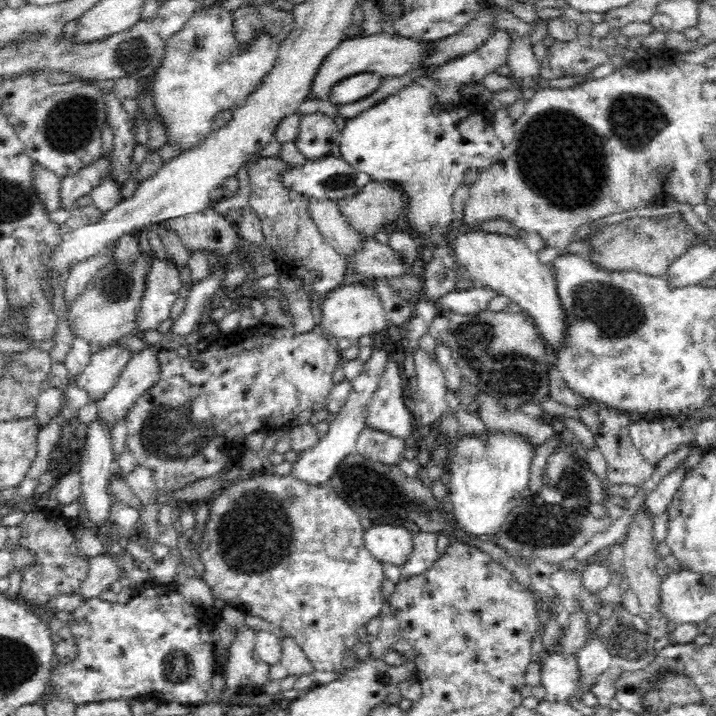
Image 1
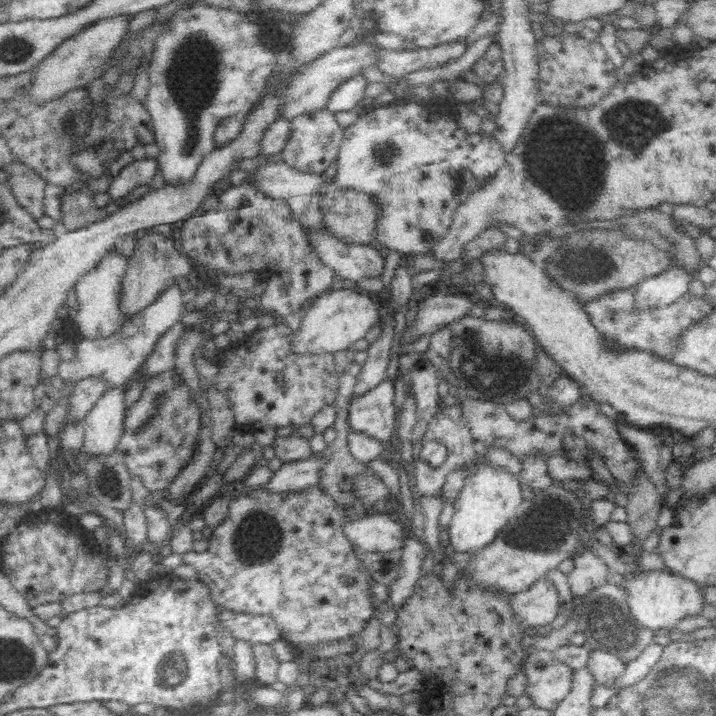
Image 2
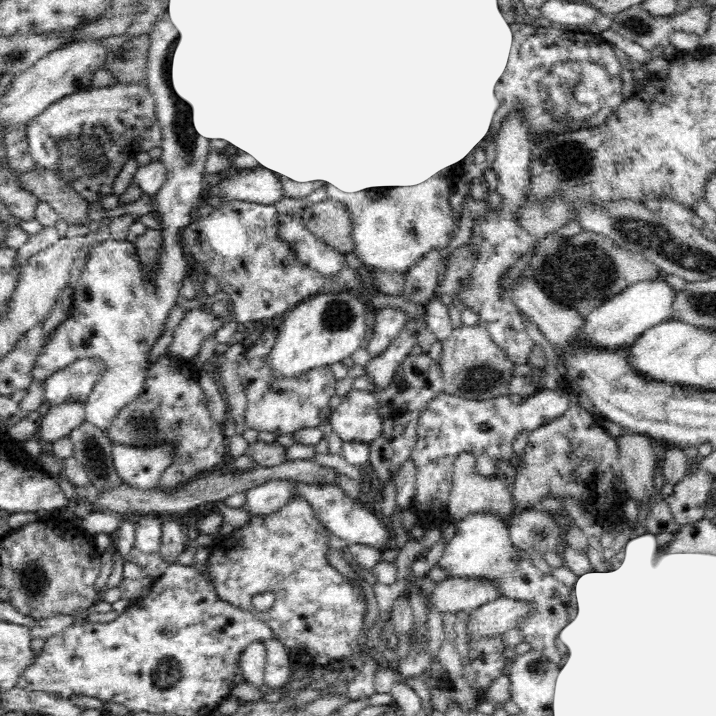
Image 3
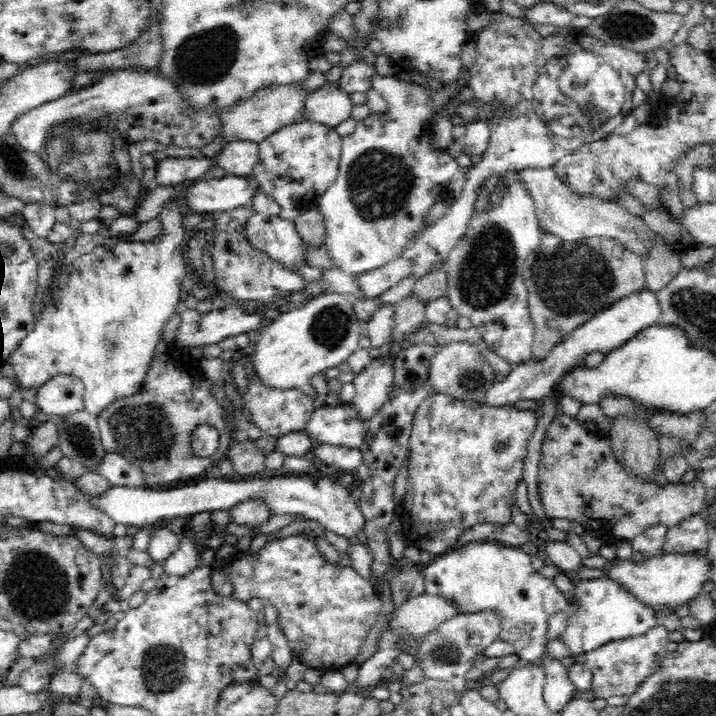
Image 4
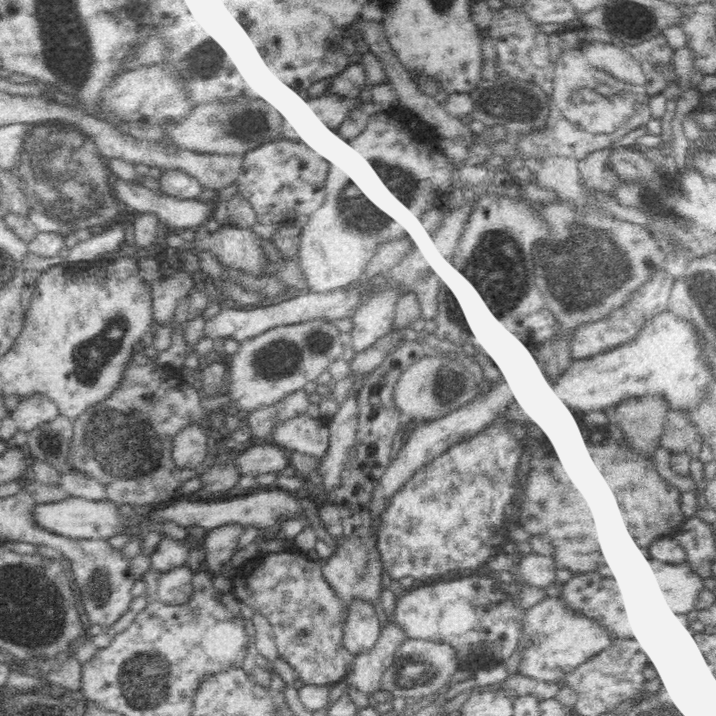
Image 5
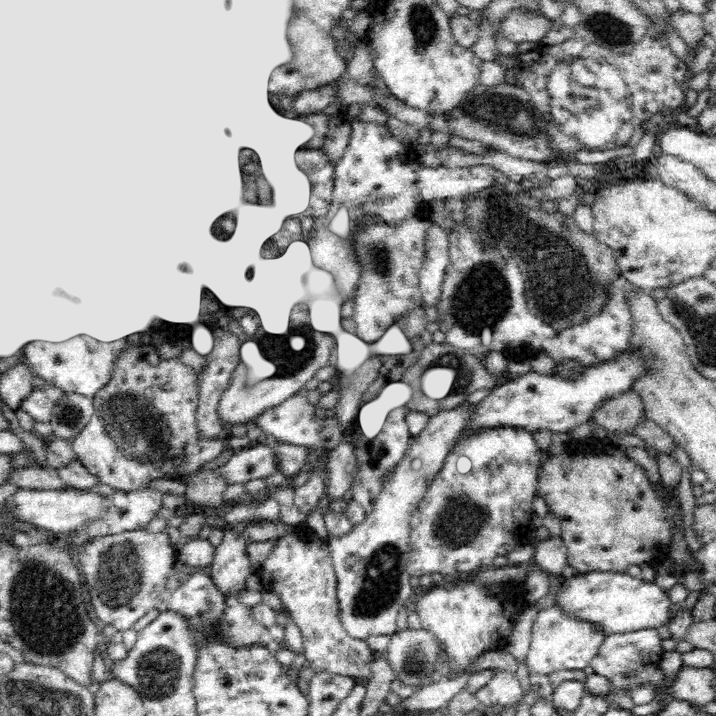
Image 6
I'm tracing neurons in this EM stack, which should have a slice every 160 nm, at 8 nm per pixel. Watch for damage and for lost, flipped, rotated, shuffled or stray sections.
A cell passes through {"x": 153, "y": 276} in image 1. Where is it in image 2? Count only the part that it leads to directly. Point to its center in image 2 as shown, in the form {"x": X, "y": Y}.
{"x": 115, "y": 359}

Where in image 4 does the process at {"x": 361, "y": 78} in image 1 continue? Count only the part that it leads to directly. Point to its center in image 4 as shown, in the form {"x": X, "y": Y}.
{"x": 330, "y": 105}

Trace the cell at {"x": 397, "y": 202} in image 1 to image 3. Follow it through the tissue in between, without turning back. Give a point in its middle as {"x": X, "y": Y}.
{"x": 330, "y": 221}

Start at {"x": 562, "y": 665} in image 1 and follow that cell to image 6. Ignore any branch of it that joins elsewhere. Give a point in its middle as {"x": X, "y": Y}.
{"x": 505, "y": 689}

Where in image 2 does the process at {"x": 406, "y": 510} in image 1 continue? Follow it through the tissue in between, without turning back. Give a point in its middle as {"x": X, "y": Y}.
{"x": 348, "y": 482}

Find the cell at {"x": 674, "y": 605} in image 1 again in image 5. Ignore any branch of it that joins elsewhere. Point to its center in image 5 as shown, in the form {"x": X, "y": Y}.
{"x": 555, "y": 643}

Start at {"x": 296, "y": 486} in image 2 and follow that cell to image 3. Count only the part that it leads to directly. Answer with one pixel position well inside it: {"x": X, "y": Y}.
{"x": 263, "y": 500}

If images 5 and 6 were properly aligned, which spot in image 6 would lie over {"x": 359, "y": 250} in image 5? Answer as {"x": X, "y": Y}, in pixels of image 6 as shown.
{"x": 367, "y": 245}

